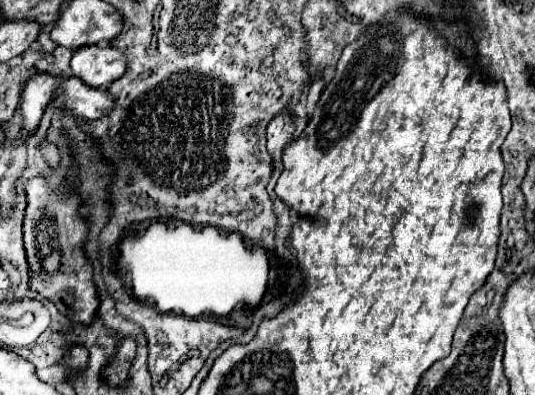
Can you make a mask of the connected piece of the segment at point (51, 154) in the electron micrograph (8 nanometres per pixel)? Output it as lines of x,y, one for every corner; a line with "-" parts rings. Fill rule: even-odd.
43,143
41,151
43,151
43,155
45,155
45,159
47,159
49,167
51,167
51,169
55,169
55,167
59,165
59,151
57,151
57,147
55,147
55,145
51,145
51,143

